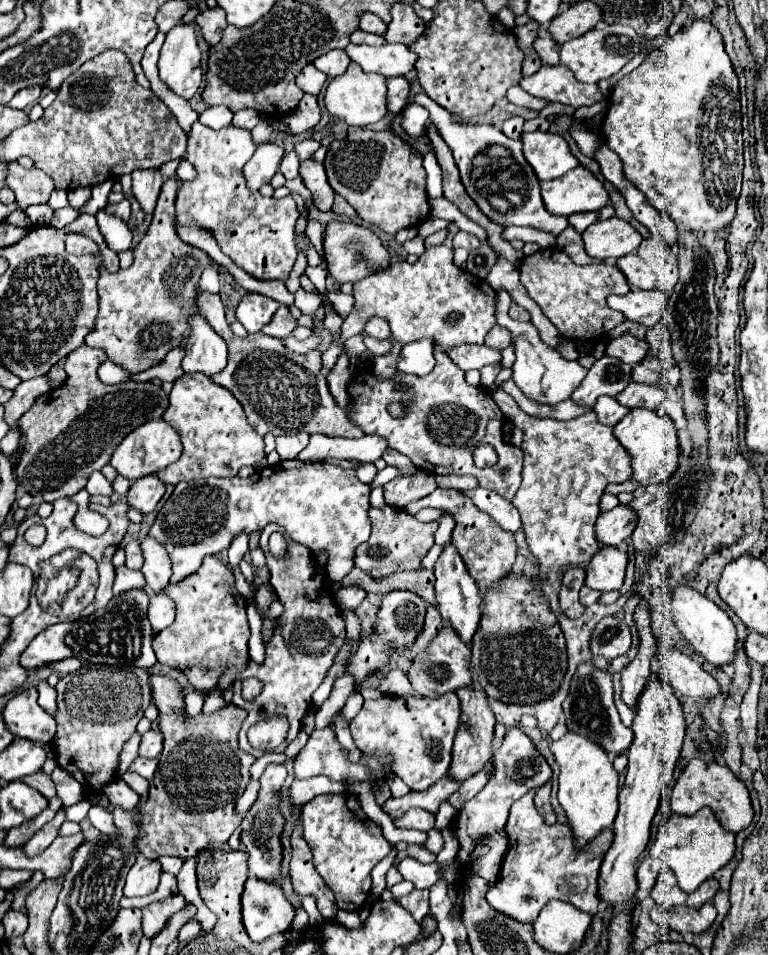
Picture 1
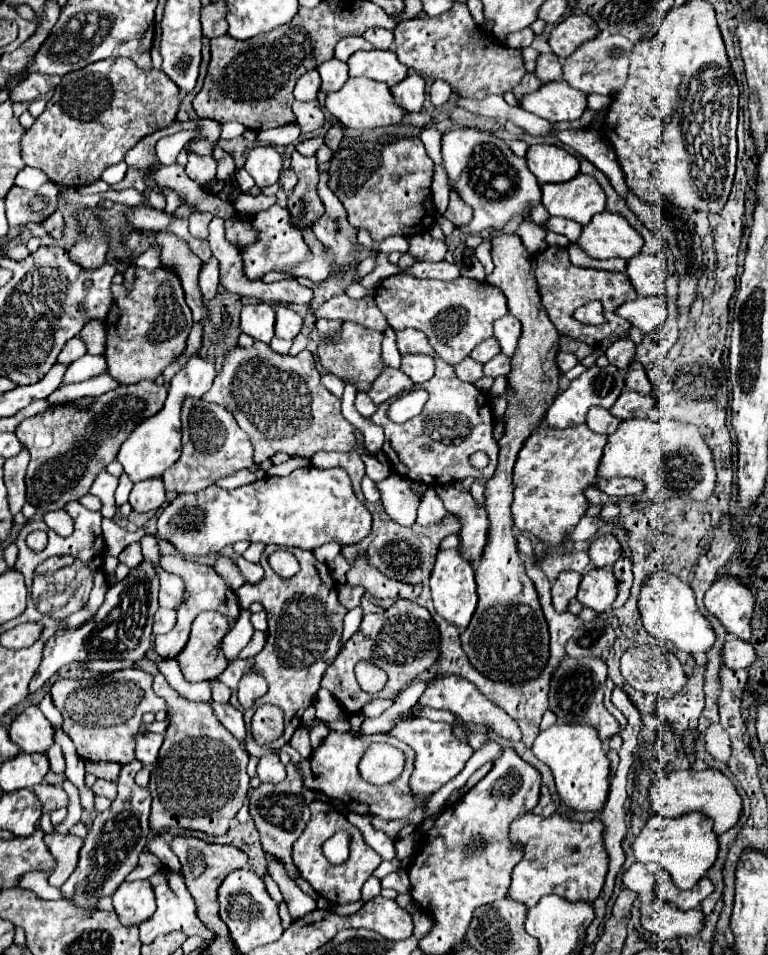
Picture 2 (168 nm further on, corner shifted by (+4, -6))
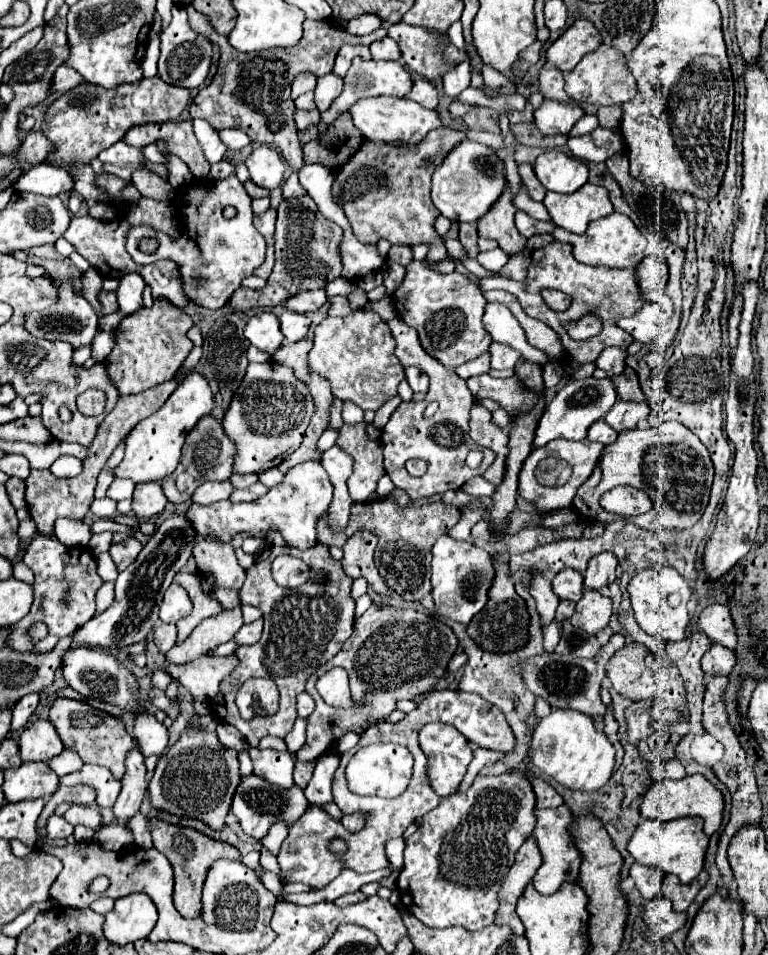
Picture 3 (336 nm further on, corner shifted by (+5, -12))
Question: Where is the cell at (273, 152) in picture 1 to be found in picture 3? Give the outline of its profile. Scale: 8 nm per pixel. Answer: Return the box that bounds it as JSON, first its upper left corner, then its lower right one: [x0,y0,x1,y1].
[245,146,285,190]

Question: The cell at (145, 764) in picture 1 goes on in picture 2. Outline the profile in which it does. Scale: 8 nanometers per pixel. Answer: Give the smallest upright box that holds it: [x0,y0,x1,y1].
[60,760,152,908]

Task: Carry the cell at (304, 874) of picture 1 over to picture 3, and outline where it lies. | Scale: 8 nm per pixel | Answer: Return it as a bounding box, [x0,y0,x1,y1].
[231,774,309,838]

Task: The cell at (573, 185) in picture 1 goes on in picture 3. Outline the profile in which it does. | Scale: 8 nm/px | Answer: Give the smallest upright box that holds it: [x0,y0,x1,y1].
[543,182,613,234]

